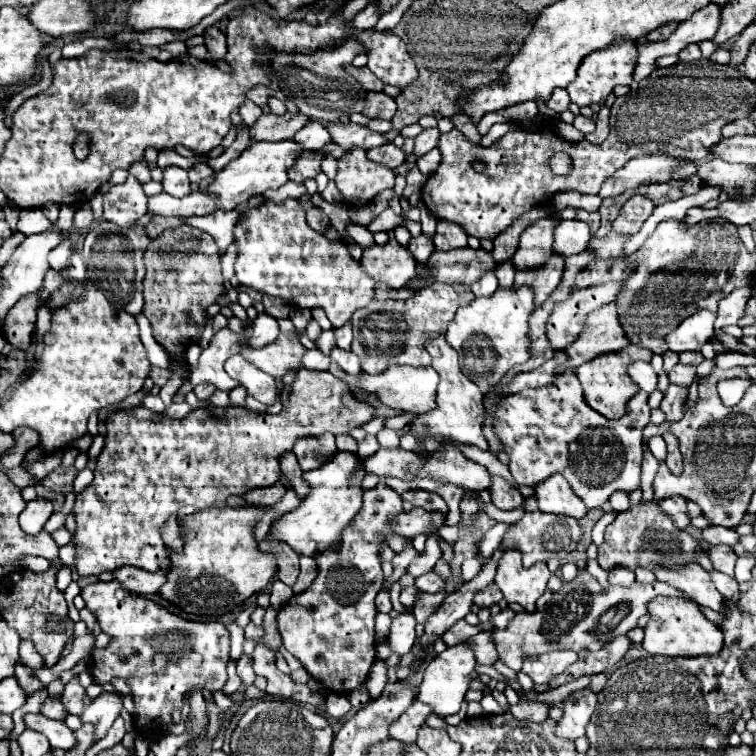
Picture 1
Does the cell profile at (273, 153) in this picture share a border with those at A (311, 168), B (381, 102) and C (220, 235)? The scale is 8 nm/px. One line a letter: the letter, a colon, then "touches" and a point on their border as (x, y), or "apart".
A: touches (294, 165)
B: apart
C: touches (225, 210)

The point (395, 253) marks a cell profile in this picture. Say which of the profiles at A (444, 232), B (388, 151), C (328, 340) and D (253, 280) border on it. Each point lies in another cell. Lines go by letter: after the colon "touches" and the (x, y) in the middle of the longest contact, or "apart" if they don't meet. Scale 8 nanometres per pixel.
A: apart
B: apart
C: apart
D: touches (367, 272)

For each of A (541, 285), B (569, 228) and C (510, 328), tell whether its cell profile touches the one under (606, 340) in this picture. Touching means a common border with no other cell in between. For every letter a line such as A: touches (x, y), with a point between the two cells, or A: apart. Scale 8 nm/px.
A: apart
B: apart
C: apart

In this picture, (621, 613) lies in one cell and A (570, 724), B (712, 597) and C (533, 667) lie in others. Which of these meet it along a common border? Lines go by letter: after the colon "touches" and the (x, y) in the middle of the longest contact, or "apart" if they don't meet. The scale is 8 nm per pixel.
A: apart
B: touches (672, 586)
C: touches (546, 653)

